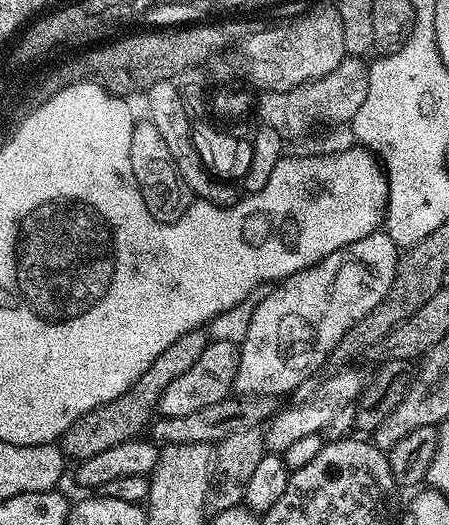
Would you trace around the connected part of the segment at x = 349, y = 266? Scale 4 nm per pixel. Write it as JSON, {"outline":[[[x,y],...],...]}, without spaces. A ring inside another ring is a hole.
{"outline":[[[378,232],[276,283],[263,304],[255,308],[247,336],[239,344],[239,364],[233,381],[236,393],[292,395],[303,380],[314,377],[316,370],[329,362],[329,354],[346,332],[387,296],[387,288],[395,280],[398,257],[396,244],[388,234]]]}

